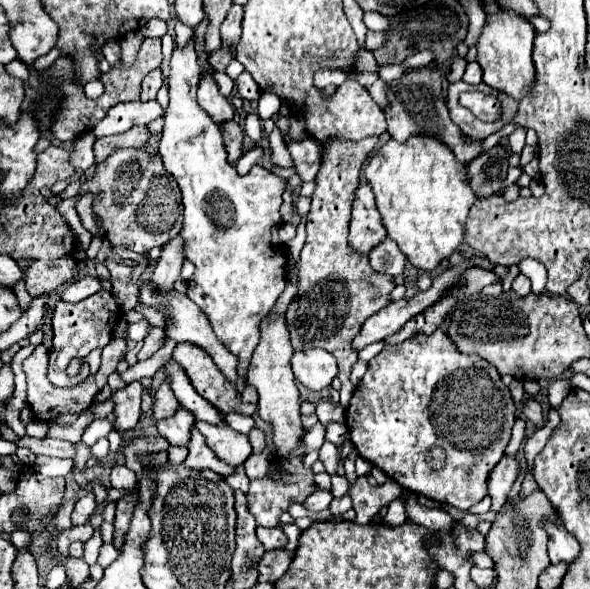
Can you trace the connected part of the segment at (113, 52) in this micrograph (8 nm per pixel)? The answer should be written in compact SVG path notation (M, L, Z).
M112 41L105 44L102 48L102 54L111 66L115 65L121 58L120 42Z

